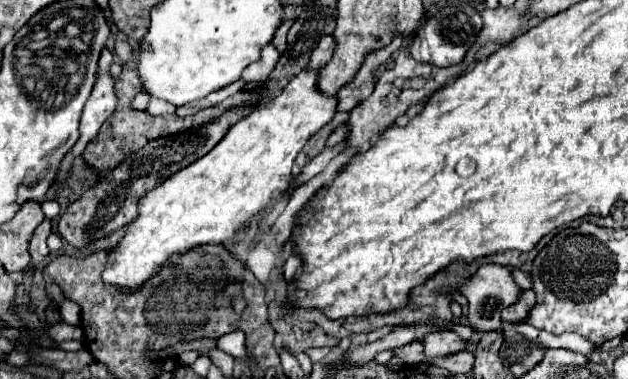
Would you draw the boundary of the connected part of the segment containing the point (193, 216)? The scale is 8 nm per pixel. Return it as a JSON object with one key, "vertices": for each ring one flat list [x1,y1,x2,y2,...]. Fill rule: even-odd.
{"vertices":[[302,71,284,87,284,91,276,99,262,103,248,117,232,125,224,139,210,153,148,191,140,199,138,217,128,223,122,239,108,253,108,265,102,271,102,281,116,287,120,293,136,293,170,261,174,253,186,253,198,245,208,243,224,245,224,241,228,241,246,219,258,215,260,209,266,209,266,205,274,197,272,193,286,191,290,185,290,171,296,155,300,153,304,143,336,113,336,97,318,93,316,83,318,71]]}

